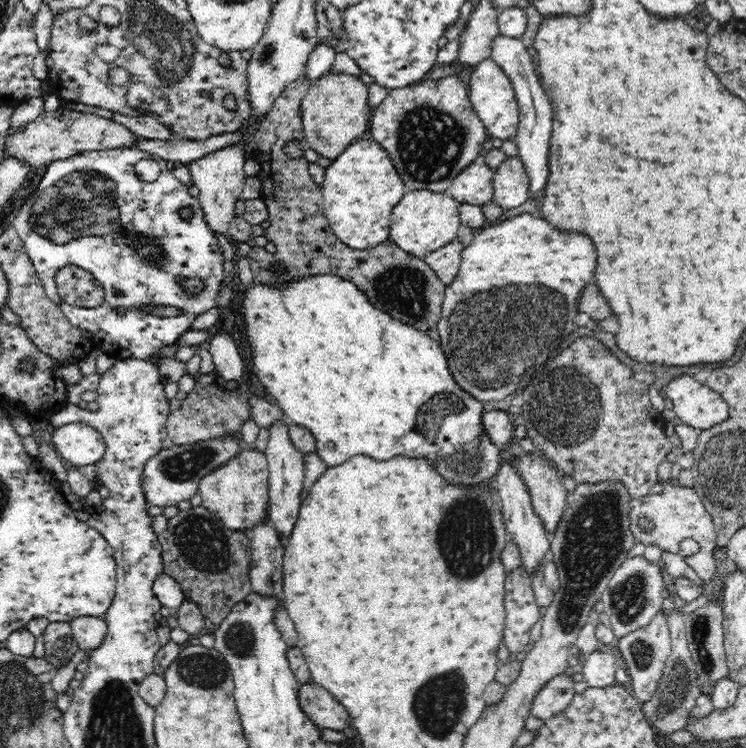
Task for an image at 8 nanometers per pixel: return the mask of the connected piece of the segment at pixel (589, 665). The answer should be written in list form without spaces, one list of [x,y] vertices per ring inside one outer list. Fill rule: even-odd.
[[[596,650],[592,654],[585,656],[585,664],[582,669],[583,681],[589,684],[591,688],[605,688],[616,684],[615,676],[617,669],[616,657],[610,653]]]

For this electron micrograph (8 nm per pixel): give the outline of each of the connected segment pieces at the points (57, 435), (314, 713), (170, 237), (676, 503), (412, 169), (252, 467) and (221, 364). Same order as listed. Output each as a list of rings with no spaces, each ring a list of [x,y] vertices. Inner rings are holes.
[[[63,424],[53,427],[52,432],[46,435],[49,443],[69,467],[95,464],[105,453],[103,436],[88,424]]]
[[[301,684],[300,707],[319,727],[326,730],[343,732],[351,725],[350,715],[346,707],[334,696],[328,694],[326,688],[318,684]]]
[[[116,148],[102,151],[88,151],[62,160],[55,160],[47,165],[46,172],[44,172],[37,189],[25,202],[22,208],[18,210],[18,214],[16,214],[16,218],[12,220],[11,225],[12,228],[15,228],[18,235],[20,235],[26,252],[28,253],[29,261],[34,267],[34,270],[38,273],[39,279],[44,285],[44,290],[46,291],[48,298],[60,305],[60,309],[64,311],[64,315],[66,315],[68,322],[70,322],[72,326],[75,326],[81,331],[86,330],[86,332],[92,332],[92,334],[96,337],[96,340],[100,340],[100,342],[102,342],[100,345],[102,352],[110,356],[113,361],[125,359],[149,361],[153,357],[160,356],[164,346],[170,346],[170,344],[178,342],[179,338],[185,332],[194,330],[194,320],[196,320],[198,316],[202,316],[202,314],[206,314],[206,312],[210,312],[212,308],[215,308],[215,300],[217,299],[219,286],[224,278],[224,254],[222,253],[220,244],[216,239],[217,236],[214,236],[214,231],[208,227],[198,197],[190,195],[188,187],[182,184],[182,181],[178,180],[172,171],[168,170],[168,167],[166,167],[167,161],[164,159],[157,158],[157,162],[161,168],[161,174],[157,180],[153,182],[146,182],[136,175],[136,172],[134,171],[136,162],[150,157],[152,157],[152,155],[142,150]],[[184,207],[190,207],[194,211],[194,216],[192,216],[190,220],[182,220],[182,218],[178,215],[178,210]],[[66,266],[83,268],[92,274],[98,282],[100,282],[104,289],[104,300],[100,306],[84,309],[82,307],[64,304],[61,300],[61,296],[58,294],[58,287],[56,287],[56,274],[58,274],[58,270],[60,270],[60,268],[66,268]],[[191,278],[198,278],[198,280],[202,282],[201,291],[192,293],[189,289],[186,289],[184,285],[182,285],[184,280]],[[118,290],[123,292],[125,295],[123,297],[116,297],[115,292]],[[146,306],[151,306],[151,308],[160,308],[160,306],[162,308],[168,308],[168,306],[174,306],[180,314],[176,316],[158,316],[154,314],[152,309],[148,309]]]
[[[667,481],[664,486],[663,493],[659,495],[649,494],[634,498],[630,502],[630,518],[632,518],[631,531],[636,537],[636,542],[642,541],[646,544],[655,542],[663,550],[678,554],[682,540],[686,540],[686,538],[696,540],[700,546],[700,550],[696,554],[684,556],[684,562],[698,574],[698,577],[703,582],[708,582],[711,580],[717,568],[714,560],[714,549],[718,547],[716,544],[716,529],[710,513],[703,505],[696,489],[670,485],[670,481]],[[644,518],[645,520],[649,520],[649,526],[651,526],[649,531],[642,529],[642,525],[640,525],[640,522]]]
[[[458,73],[438,81],[428,79],[405,88],[392,89],[382,104],[374,109],[369,120],[370,134],[388,151],[409,191],[446,192],[463,168],[481,159],[482,146],[489,139],[485,126],[472,109],[469,90],[466,90]]]
[[[242,447],[241,450],[230,460],[227,460],[226,463],[216,467],[206,476],[203,476],[200,479],[197,492],[202,498],[202,506],[222,519],[222,523],[224,523],[228,529],[242,529],[249,533],[256,524],[260,524],[262,520],[266,520],[269,499],[268,475],[269,468],[265,453],[259,451],[257,448]]]
[[[220,333],[212,338],[208,349],[214,358],[215,370],[226,380],[240,380],[244,374],[244,360],[240,348],[230,335]]]

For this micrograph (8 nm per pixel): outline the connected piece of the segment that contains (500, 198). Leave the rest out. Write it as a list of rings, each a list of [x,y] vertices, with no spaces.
[[[507,157],[494,170],[493,200],[502,209],[523,205],[530,197],[530,179],[519,157]]]

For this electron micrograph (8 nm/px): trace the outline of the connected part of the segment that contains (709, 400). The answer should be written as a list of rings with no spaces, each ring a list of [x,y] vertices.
[[[686,373],[674,377],[667,384],[665,392],[672,400],[675,414],[683,420],[683,428],[686,426],[693,426],[700,430],[710,428],[730,416],[728,403],[719,392],[714,391],[706,383],[700,383]]]

